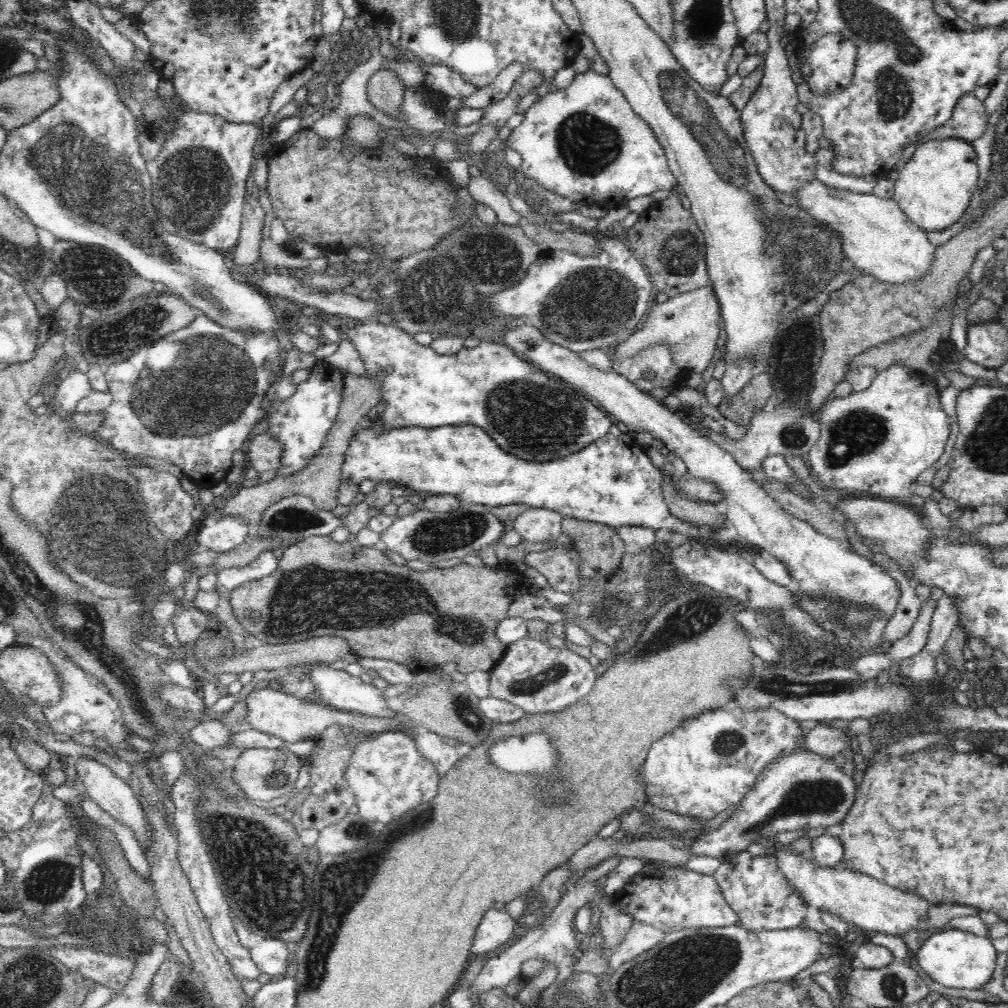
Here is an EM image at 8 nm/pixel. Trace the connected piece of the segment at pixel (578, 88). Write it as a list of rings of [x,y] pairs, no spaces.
[[[590,68],[583,73],[578,73],[572,84],[568,85],[568,88],[548,93],[540,102],[535,102],[525,112],[525,118],[521,125],[511,130],[506,141],[504,141],[504,145],[522,155],[523,163],[521,168],[526,177],[536,180],[543,188],[556,193],[556,195],[568,197],[568,199],[576,202],[584,201],[585,205],[588,206],[599,204],[609,210],[614,206],[625,205],[628,201],[638,196],[649,196],[659,190],[672,190],[677,185],[676,177],[672,175],[672,171],[668,167],[664,149],[662,149],[660,141],[656,139],[656,135],[654,135],[654,131],[652,131],[650,125],[634,112],[624,93],[620,92],[620,89],[612,82],[609,75],[600,75]]]

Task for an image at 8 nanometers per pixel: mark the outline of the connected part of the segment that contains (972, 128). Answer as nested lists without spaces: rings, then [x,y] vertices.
[[[973,92],[965,94],[958,101],[948,122],[934,128],[932,132],[920,134],[913,143],[921,145],[928,140],[949,137],[964,139],[972,143],[977,138],[981,138],[988,128],[989,116],[990,114],[985,111],[984,103],[978,100]]]

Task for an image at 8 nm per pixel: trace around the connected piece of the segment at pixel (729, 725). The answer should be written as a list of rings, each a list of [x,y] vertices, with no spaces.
[[[725,707],[702,713],[689,723],[675,728],[657,740],[648,751],[644,764],[634,768],[636,781],[644,787],[646,802],[676,814],[711,819],[732,804],[738,804],[749,793],[761,772],[802,736],[800,723],[776,709],[742,711]]]

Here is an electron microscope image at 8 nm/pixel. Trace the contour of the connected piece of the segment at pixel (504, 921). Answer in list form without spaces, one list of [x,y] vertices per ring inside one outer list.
[[[488,910],[475,933],[471,956],[485,958],[510,944],[514,940],[514,921],[505,910]]]

